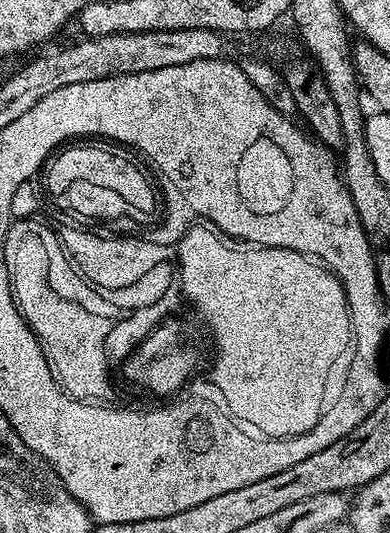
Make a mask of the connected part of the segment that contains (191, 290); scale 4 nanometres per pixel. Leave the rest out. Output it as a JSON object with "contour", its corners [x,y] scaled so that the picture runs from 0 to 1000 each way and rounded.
{"contour":[[[503,418],[472,441],[472,518],[477,550],[487,568],[508,570],[508,580],[538,595],[538,610],[549,610],[549,625],[559,625],[559,722],[569,722],[579,745],[590,745],[590,760],[600,760],[600,775],[631,782],[631,790],[651,790],[662,805],[682,805],[682,812],[764,812],[800,809],[841,758],[836,728],[846,722],[846,698],[867,675],[895,672],[908,659],[908,615],[897,604],[897,565],[882,550],[869,520],[823,490],[787,480],[769,471],[703,463],[682,473],[659,473],[646,465],[623,465],[618,458],[590,460],[587,443],[567,445],[562,432],[536,418]]]}

